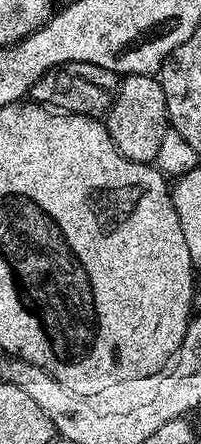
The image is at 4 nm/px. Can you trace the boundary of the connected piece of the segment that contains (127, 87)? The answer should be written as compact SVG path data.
M127 75L119 82L118 92L112 101L109 111L104 116L104 122L116 149L137 163L153 164L160 153L160 144L164 142L164 133L168 129L166 117L166 102L161 82L154 75Z

